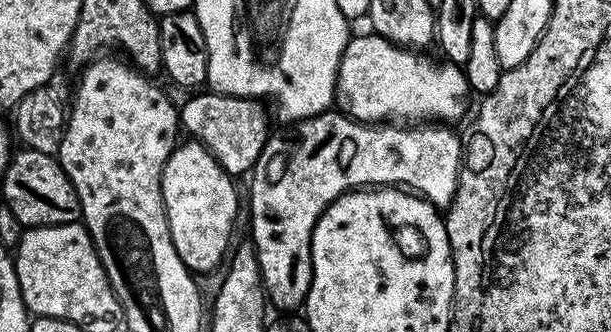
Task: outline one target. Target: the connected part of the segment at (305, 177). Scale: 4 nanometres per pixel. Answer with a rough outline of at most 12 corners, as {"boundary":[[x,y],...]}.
{"boundary":[[324,112],[272,133],[250,175],[266,300],[307,301],[317,220],[348,190],[451,205],[447,124]]}

